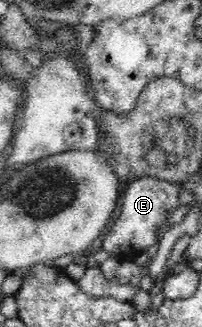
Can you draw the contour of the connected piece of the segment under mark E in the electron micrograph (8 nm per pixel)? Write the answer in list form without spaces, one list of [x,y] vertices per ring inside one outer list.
[[[141,177],[125,185],[123,205],[116,215],[117,219],[108,227],[101,237],[101,248],[118,260],[132,260],[134,254],[147,250],[155,242],[156,226],[165,223],[167,209],[175,208],[180,204],[178,183],[168,180],[159,180],[153,177]]]

